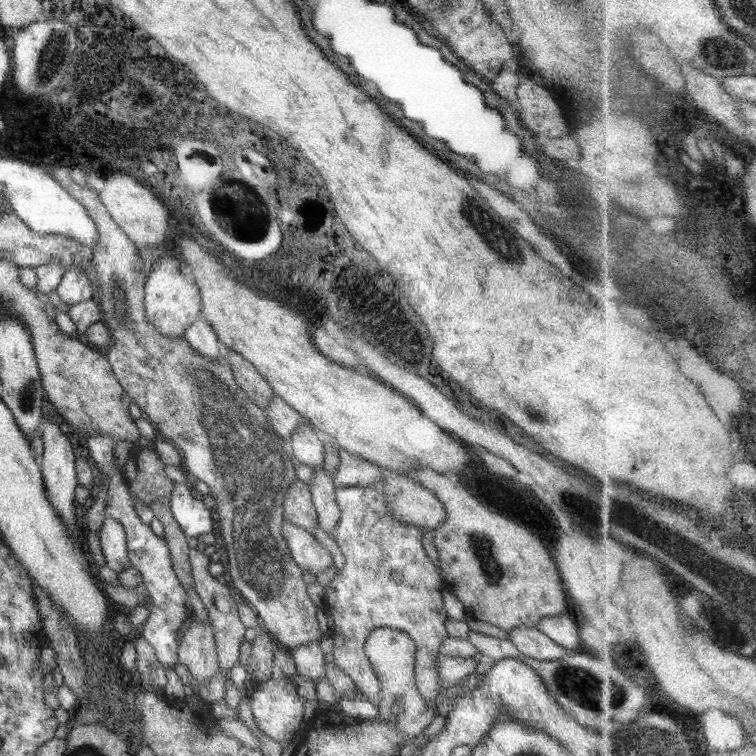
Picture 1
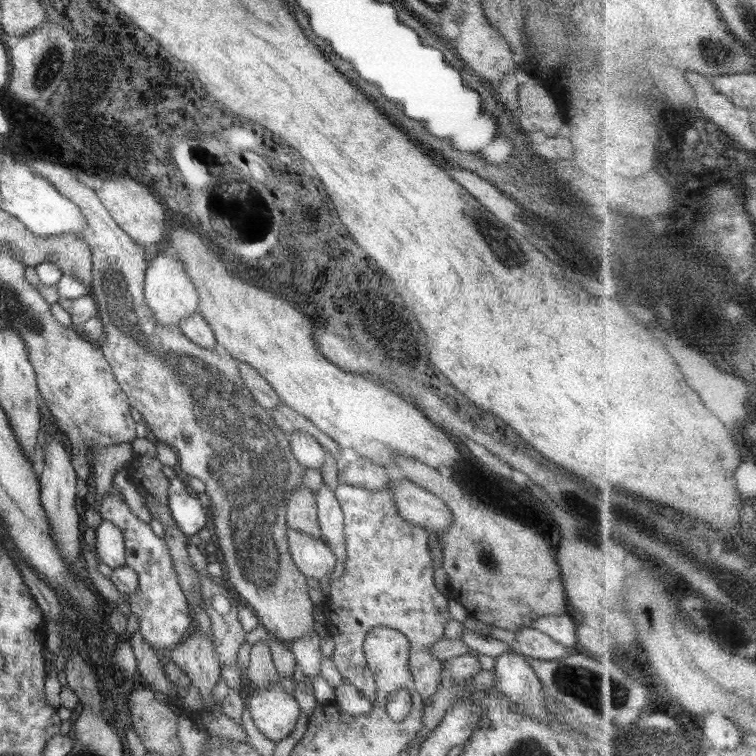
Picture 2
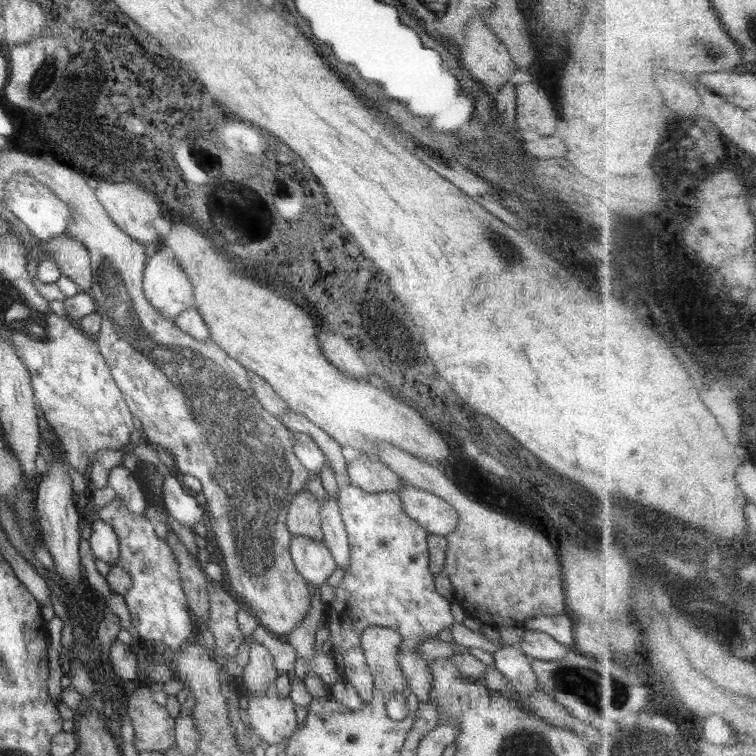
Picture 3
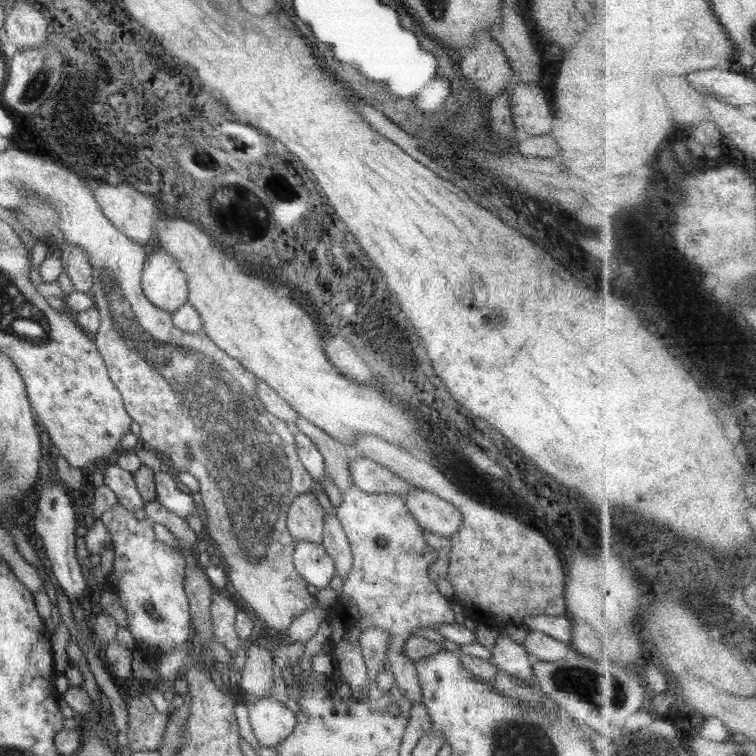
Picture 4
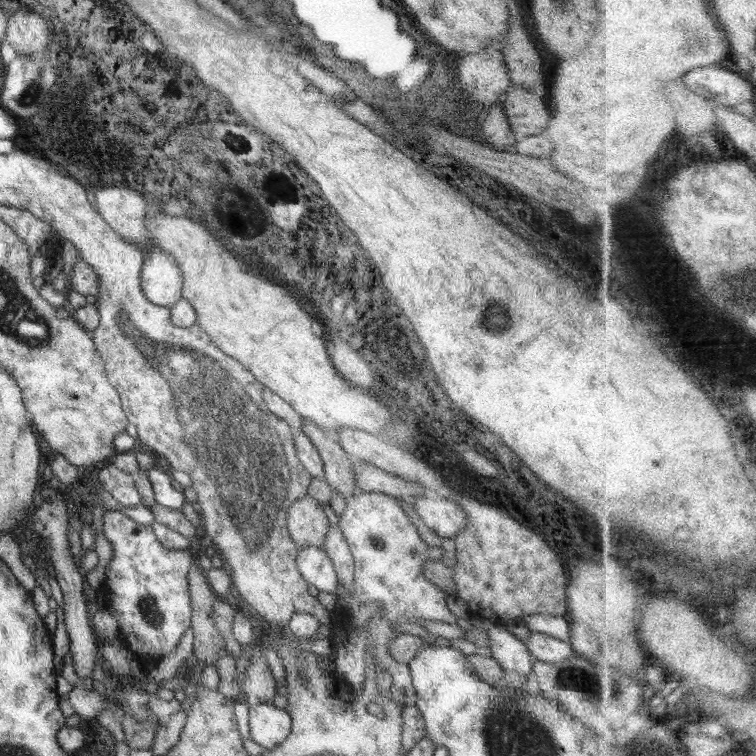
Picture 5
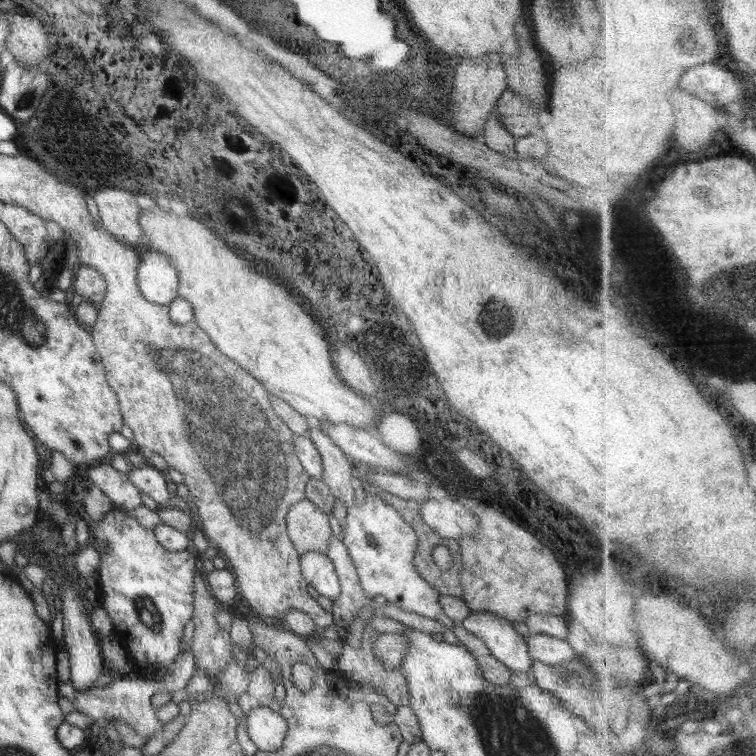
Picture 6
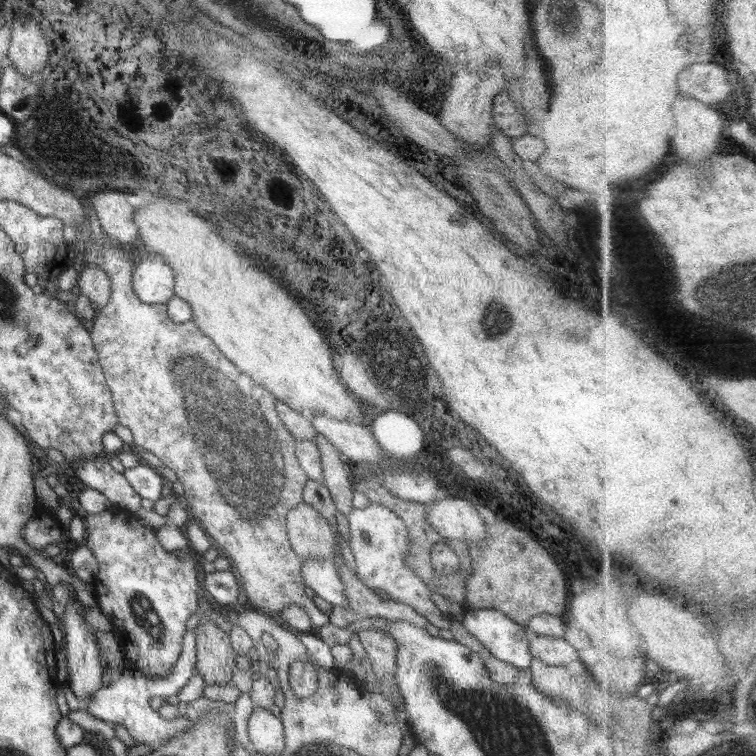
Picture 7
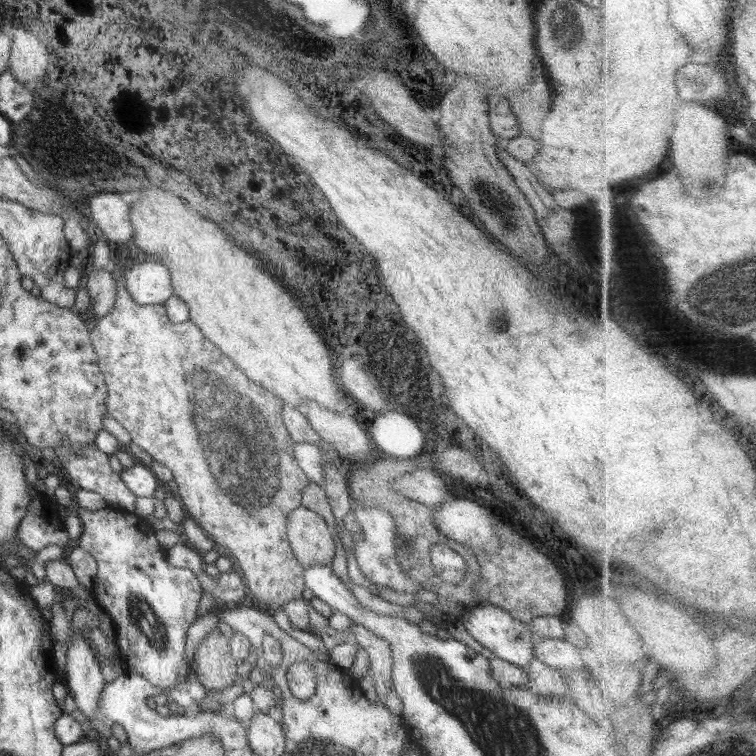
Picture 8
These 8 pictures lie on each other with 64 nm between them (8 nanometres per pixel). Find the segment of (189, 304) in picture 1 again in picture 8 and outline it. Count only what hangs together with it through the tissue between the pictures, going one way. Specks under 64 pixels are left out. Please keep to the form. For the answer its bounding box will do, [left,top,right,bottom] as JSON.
[124,259,173,305]

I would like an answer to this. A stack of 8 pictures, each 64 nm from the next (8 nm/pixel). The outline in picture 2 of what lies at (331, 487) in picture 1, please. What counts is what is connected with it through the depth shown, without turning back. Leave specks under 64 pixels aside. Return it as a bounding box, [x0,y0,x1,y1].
[315,483,346,562]

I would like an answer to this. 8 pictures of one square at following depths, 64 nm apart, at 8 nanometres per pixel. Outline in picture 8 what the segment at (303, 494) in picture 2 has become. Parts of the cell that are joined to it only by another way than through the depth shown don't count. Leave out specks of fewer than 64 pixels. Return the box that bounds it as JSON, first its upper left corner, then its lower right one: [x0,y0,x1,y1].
[288,505,336,568]

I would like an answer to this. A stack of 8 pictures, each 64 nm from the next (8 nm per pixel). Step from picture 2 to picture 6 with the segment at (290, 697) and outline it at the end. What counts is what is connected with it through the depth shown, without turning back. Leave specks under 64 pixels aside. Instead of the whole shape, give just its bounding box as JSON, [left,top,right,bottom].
[245,705,286,752]

